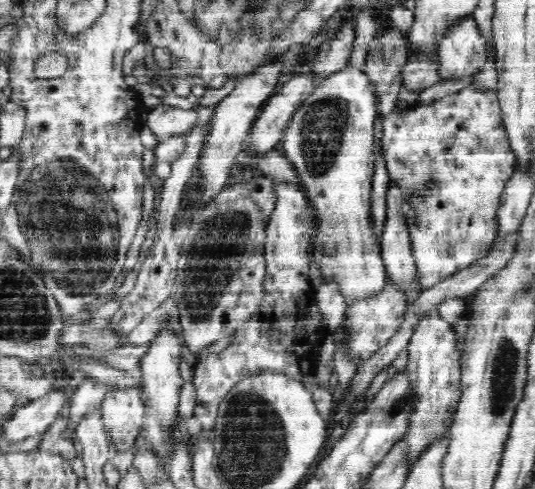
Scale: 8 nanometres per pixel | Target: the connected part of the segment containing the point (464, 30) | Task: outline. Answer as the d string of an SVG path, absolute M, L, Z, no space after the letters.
M469 17L440 41L437 78L442 82L472 76L487 60L487 40Z

